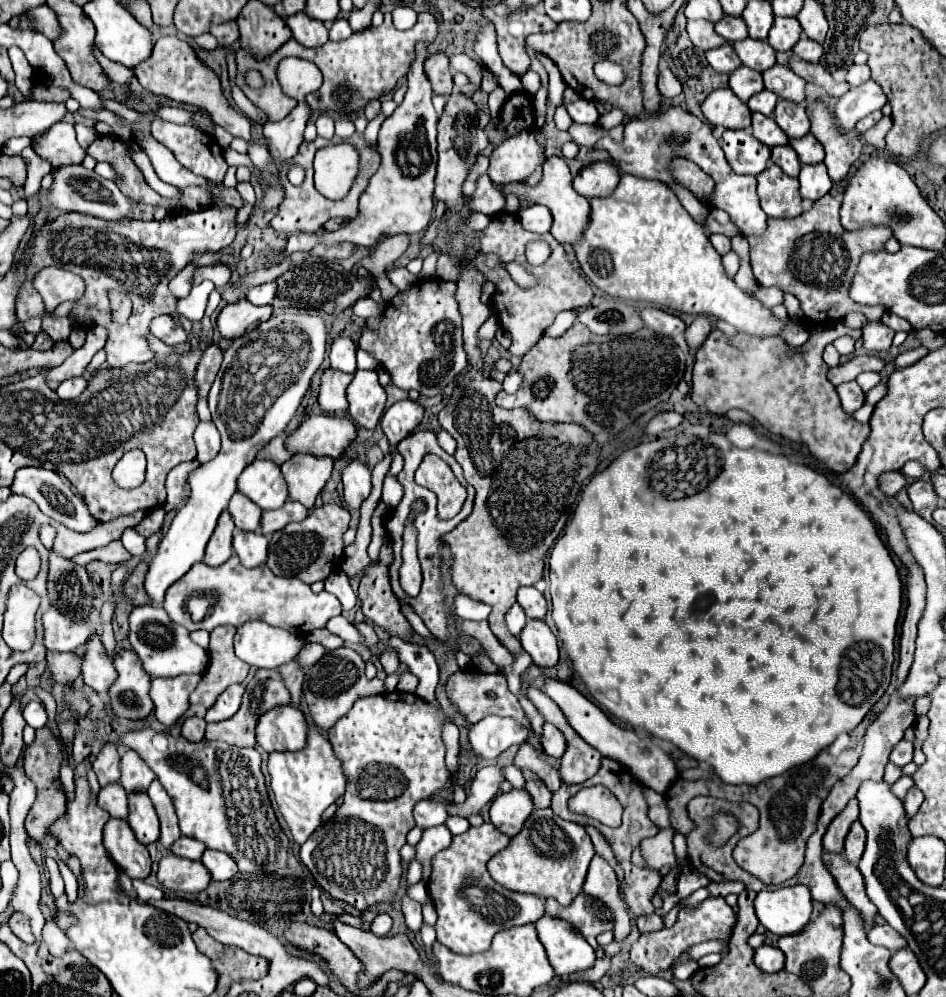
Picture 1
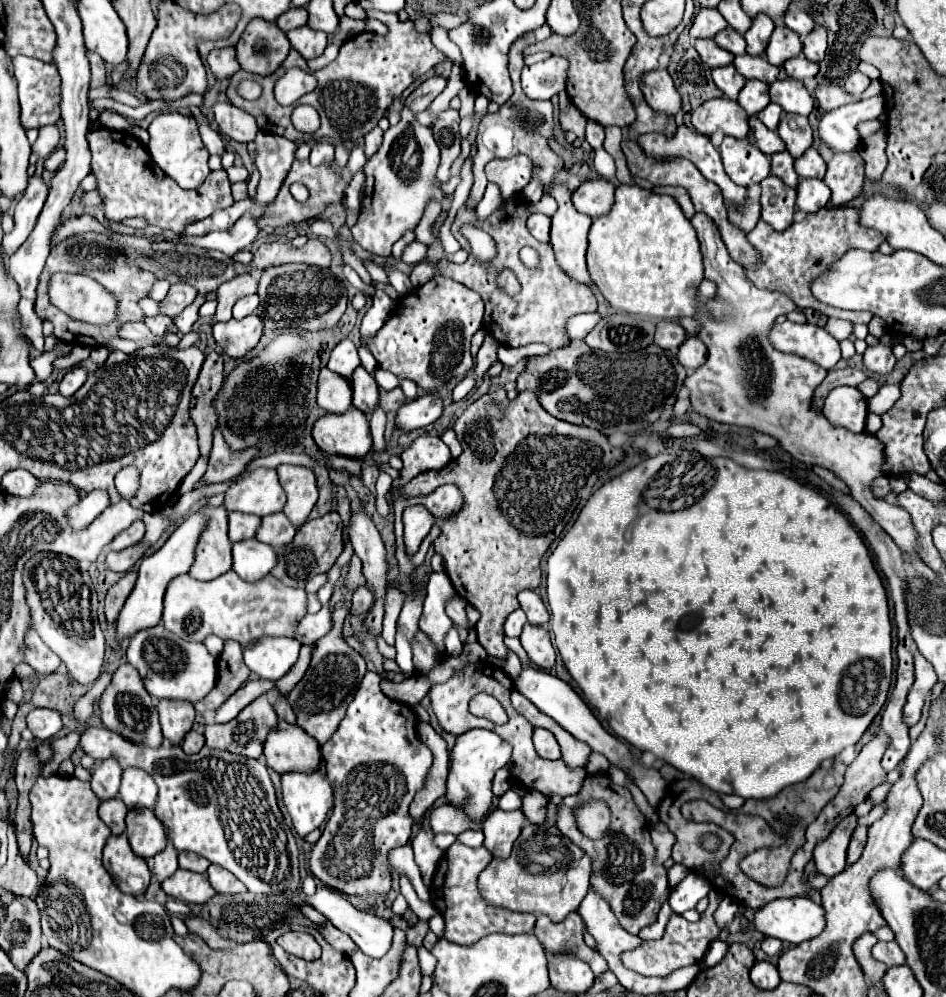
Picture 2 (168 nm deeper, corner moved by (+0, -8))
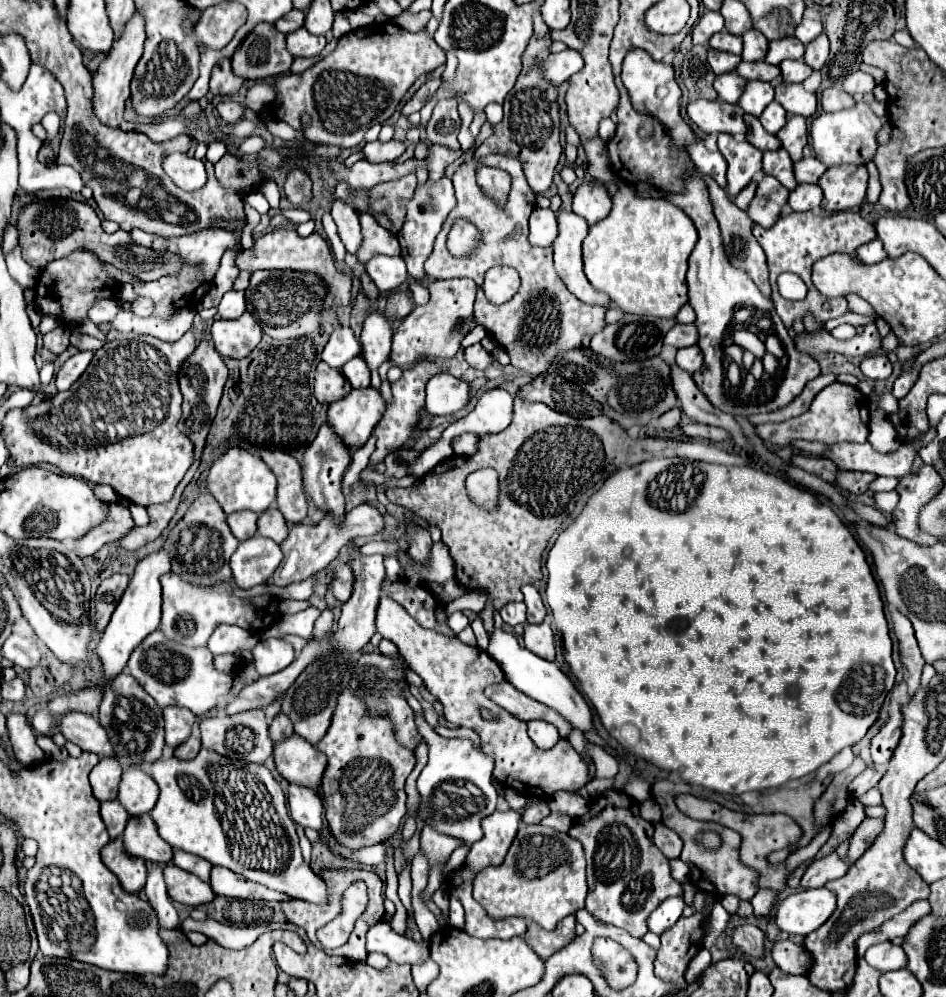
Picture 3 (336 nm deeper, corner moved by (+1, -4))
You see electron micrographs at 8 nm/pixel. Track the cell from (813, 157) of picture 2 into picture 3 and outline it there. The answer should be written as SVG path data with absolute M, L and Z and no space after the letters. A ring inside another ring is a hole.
M802 157L794 163L794 175L798 183L816 183L824 171L826 165L820 163L816 157Z

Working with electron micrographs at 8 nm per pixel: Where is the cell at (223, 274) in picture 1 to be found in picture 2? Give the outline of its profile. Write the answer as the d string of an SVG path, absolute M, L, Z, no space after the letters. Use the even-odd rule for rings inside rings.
M171 285L167 297L159 303L161 305L159 315L175 319L189 303L193 303L195 297L197 297L197 293L189 285Z

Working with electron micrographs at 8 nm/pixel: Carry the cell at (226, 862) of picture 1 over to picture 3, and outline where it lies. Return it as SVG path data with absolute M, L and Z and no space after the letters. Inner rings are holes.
M212 867L210 885L216 895L236 897L236 899L252 899L252 901L284 901L284 893L270 891L258 883L246 881L242 875L226 869L226 867Z

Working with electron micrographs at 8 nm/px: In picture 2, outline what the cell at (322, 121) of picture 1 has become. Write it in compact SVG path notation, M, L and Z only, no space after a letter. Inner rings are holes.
M327 141L317 143L311 149L311 157L309 157L311 165L323 165L323 163L331 163L333 161L333 145Z

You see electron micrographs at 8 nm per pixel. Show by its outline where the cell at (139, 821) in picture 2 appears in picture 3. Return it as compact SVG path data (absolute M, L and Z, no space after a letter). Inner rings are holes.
M150 813L130 817L124 829L124 847L130 855L154 863L170 863L174 855L172 847L158 835Z

